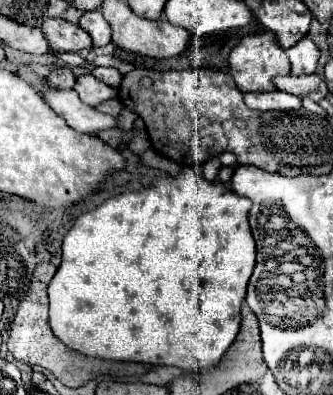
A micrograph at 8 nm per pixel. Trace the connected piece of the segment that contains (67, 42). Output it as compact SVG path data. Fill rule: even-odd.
M46 19L42 31L50 43L50 49L58 53L78 53L80 49L92 47L92 37L78 23L70 23L66 19Z

